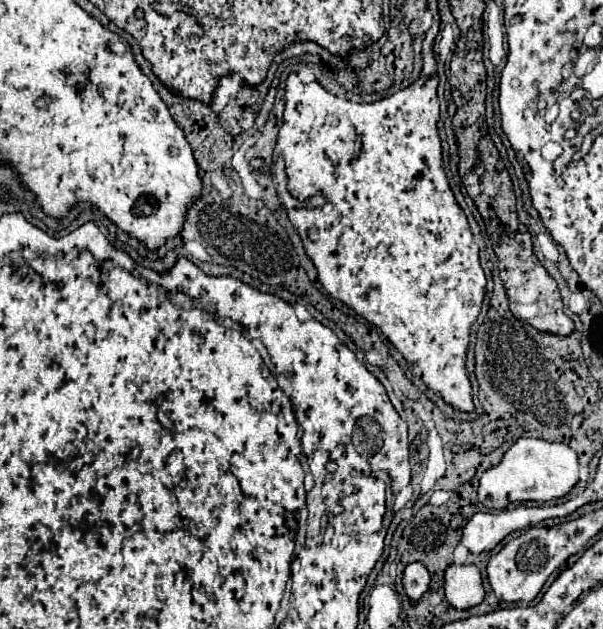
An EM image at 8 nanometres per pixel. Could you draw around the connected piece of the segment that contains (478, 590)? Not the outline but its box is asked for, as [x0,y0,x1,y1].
[444,564,484,610]

